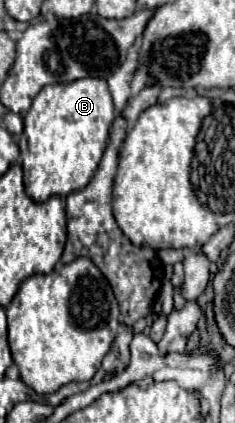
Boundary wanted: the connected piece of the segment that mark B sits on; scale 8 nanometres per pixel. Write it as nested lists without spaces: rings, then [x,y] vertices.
[[[85,77],[69,85],[43,87],[33,99],[19,141],[23,183],[29,199],[43,203],[53,195],[65,197],[81,191],[99,167],[113,119],[115,109],[105,79]]]

